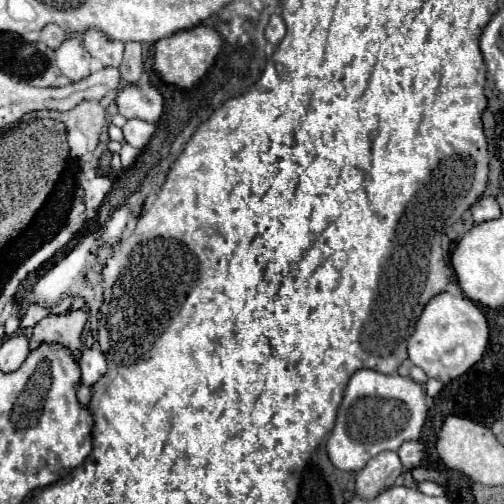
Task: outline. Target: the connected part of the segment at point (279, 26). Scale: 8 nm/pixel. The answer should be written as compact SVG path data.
M272 15L272 17L270 17L270 23L268 23L268 27L266 27L266 39L268 39L270 43L278 45L284 35L286 35L286 25L284 25L282 17L280 17L280 15Z

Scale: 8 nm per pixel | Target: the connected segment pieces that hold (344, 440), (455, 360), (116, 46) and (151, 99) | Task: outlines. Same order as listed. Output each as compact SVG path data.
M360 369L350 377L336 425L326 443L334 467L342 471L360 471L378 453L396 451L404 441L420 437L428 415L424 387L410 377L398 377L400 375L384 375L374 369Z
M448 291L434 295L422 315L416 329L408 339L408 357L414 365L422 367L428 377L448 383L464 375L480 357L488 345L488 321L474 301L464 295L452 295Z
M88 29L84 33L84 49L88 49L88 53L98 59L104 67L112 65L118 67L122 61L122 51L124 51L124 43L122 41L112 41L108 39L100 29Z
M136 83L120 87L114 103L126 119L140 117L144 121L158 121L164 109L164 99L156 87L140 87Z

